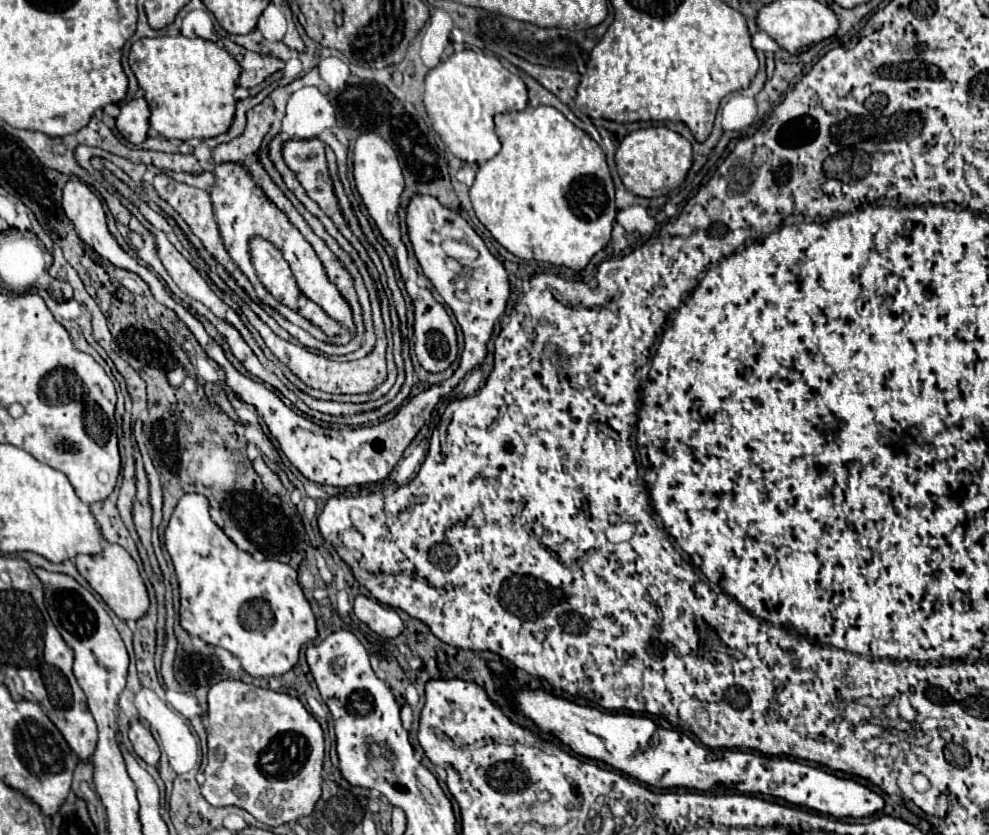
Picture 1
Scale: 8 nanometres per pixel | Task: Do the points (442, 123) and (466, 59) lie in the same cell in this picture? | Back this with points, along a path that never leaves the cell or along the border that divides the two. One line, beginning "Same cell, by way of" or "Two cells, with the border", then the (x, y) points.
Same cell, by way of (440, 121)

